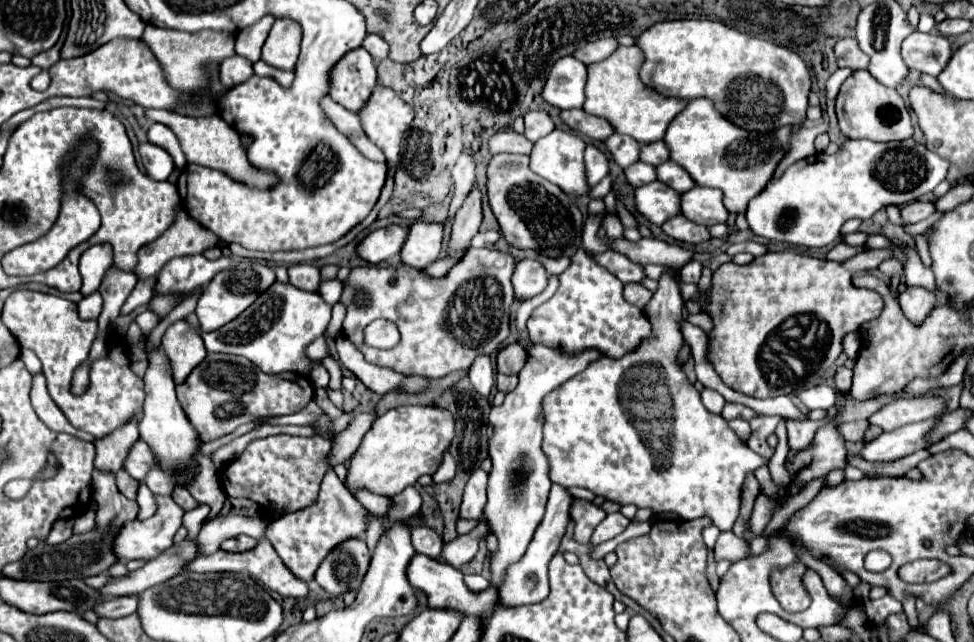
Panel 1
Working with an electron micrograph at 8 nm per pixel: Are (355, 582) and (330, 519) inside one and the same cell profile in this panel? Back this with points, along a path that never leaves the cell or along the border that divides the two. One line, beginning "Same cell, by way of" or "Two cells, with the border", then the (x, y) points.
Two cells, with the border (313, 582), (318, 565), (321, 565), (321, 562), (329, 555), (329, 552), (333, 551), (333, 548), (340, 546), (348, 539), (363, 538)

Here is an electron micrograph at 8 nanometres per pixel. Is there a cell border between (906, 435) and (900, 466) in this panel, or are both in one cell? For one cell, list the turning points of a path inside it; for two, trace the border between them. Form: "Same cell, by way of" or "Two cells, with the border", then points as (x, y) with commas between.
Two cells, with the border (853, 457), (863, 459), (864, 461), (870, 463), (892, 462), (900, 458), (910, 456), (911, 454), (920, 451), (920, 449), (926, 449)

